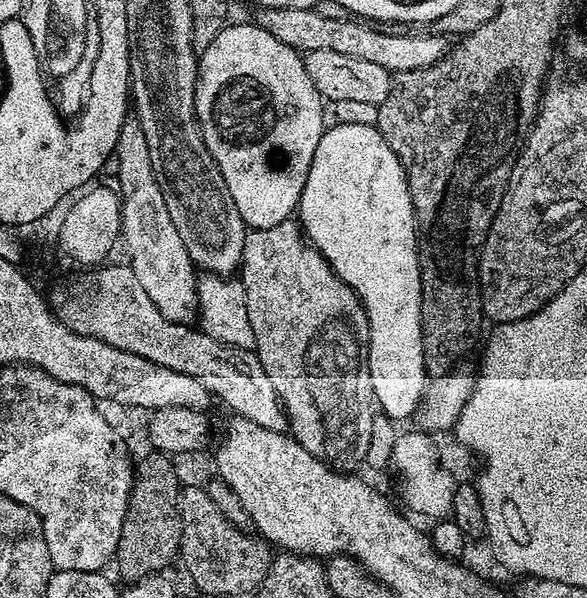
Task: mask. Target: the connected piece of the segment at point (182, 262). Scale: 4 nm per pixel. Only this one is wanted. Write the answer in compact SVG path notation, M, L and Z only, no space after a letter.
M127 118L114 147L113 159L118 160L116 191L121 199L120 240L126 243L126 256L132 274L152 298L156 310L177 324L193 325L198 320L198 282L194 259L184 250L184 238L168 215L168 205L152 174L152 158L148 158L148 141L137 119Z

